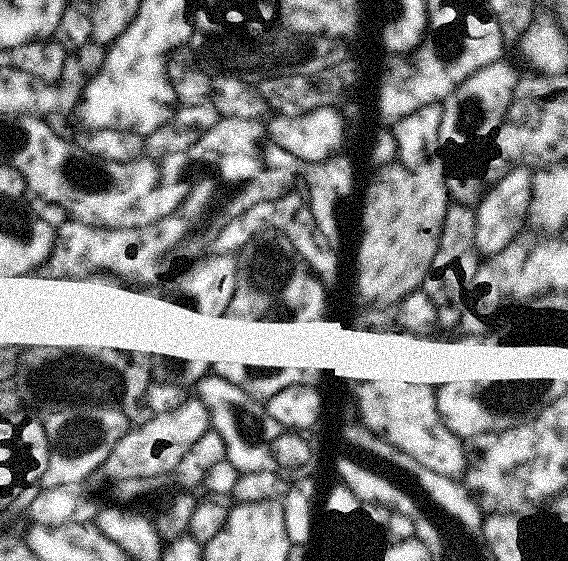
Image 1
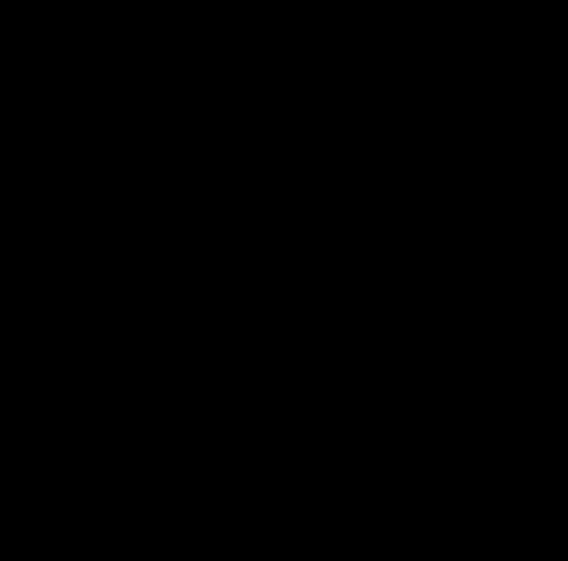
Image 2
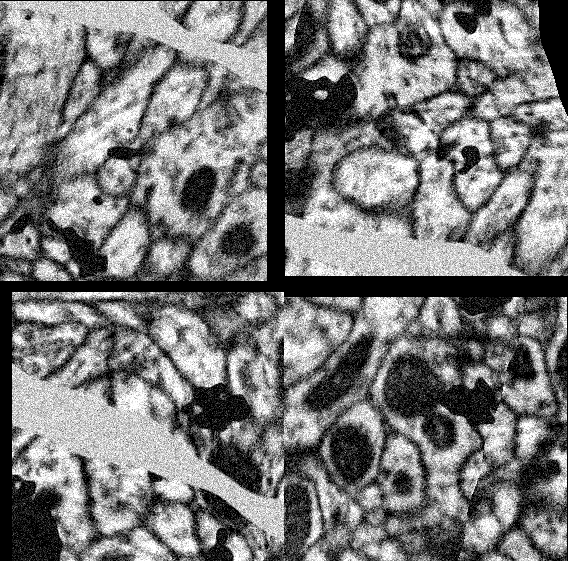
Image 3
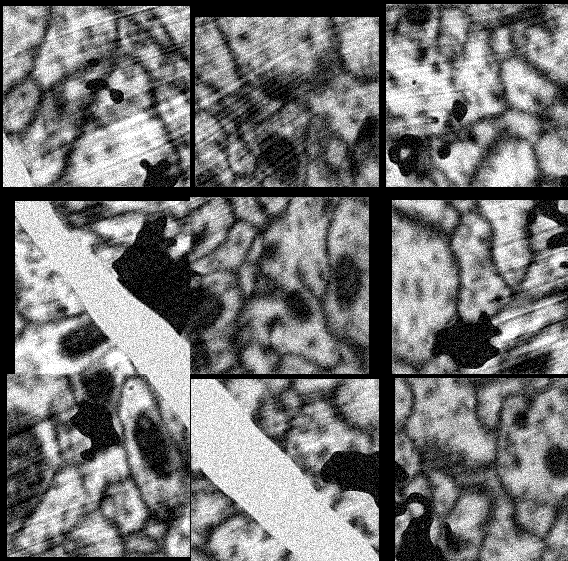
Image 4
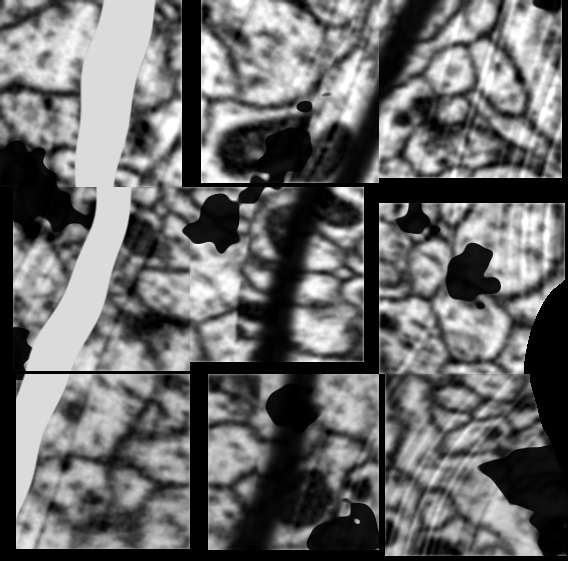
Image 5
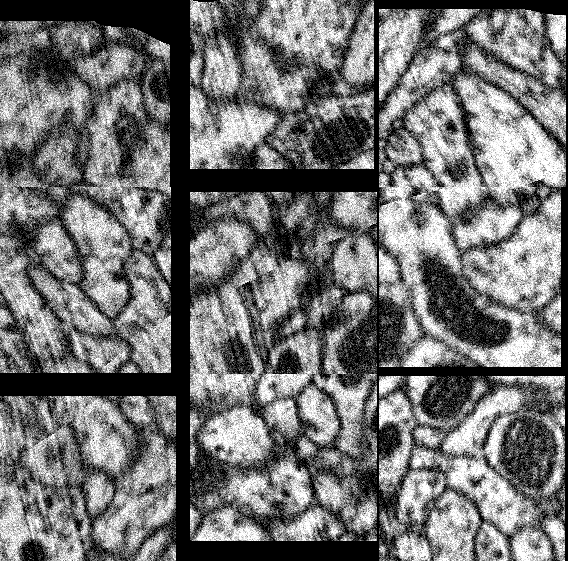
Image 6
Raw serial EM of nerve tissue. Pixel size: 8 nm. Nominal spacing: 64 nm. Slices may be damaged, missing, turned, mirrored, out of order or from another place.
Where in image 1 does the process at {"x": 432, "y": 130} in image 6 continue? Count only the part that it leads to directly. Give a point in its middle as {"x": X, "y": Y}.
{"x": 199, "y": 113}

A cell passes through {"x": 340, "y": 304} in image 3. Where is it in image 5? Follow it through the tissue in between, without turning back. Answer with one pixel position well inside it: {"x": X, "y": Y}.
{"x": 210, "y": 62}

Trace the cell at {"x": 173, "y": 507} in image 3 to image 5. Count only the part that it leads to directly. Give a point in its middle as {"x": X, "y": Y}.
{"x": 223, "y": 271}

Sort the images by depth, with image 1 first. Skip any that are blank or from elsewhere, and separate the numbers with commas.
1, 5, 4, 6, 3

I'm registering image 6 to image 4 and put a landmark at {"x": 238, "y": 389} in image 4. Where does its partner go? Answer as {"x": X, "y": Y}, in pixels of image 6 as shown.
{"x": 325, "y": 410}

